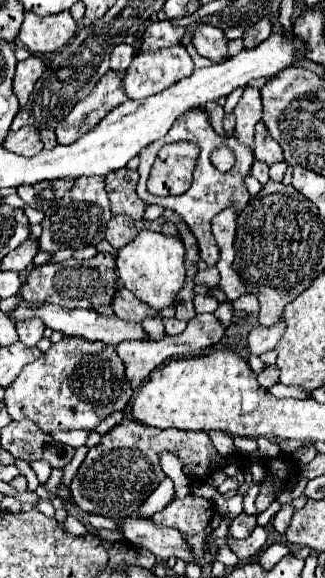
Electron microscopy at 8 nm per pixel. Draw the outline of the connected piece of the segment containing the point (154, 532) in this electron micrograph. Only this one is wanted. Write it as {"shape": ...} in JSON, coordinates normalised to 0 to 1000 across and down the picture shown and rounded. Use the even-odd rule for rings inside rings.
{"shape":[[[400,893],[369,900],[363,907],[369,924],[382,934],[455,948],[486,969],[517,969],[529,962],[560,965],[572,972],[591,972],[578,941],[560,934],[554,920],[535,913],[505,913],[474,907],[462,896]]]}

